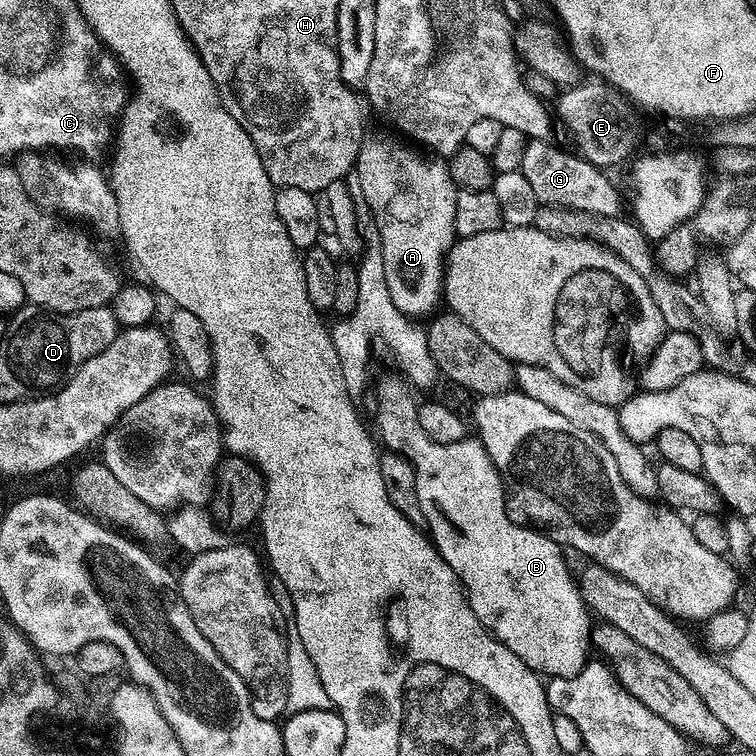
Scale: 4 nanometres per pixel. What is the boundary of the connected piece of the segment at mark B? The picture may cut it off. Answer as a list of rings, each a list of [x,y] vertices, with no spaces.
[[[396,374],[377,386],[378,440],[387,449],[404,455],[412,462],[413,470],[416,471],[418,502],[425,515],[430,539],[460,579],[460,585],[468,597],[468,605],[484,628],[497,640],[501,640],[510,651],[518,654],[518,658],[522,658],[522,662],[526,662],[526,666],[530,666],[538,674],[548,678],[578,674],[590,660],[590,613],[580,597],[577,577],[572,577],[572,572],[564,561],[565,549],[554,543],[543,531],[523,523],[515,524],[508,517],[510,508],[506,503],[500,472],[493,468],[490,454],[484,453],[483,444],[461,442],[439,445],[438,442],[428,440],[425,430],[419,426],[418,404],[417,401],[412,401],[412,394],[414,392],[408,380]]]

